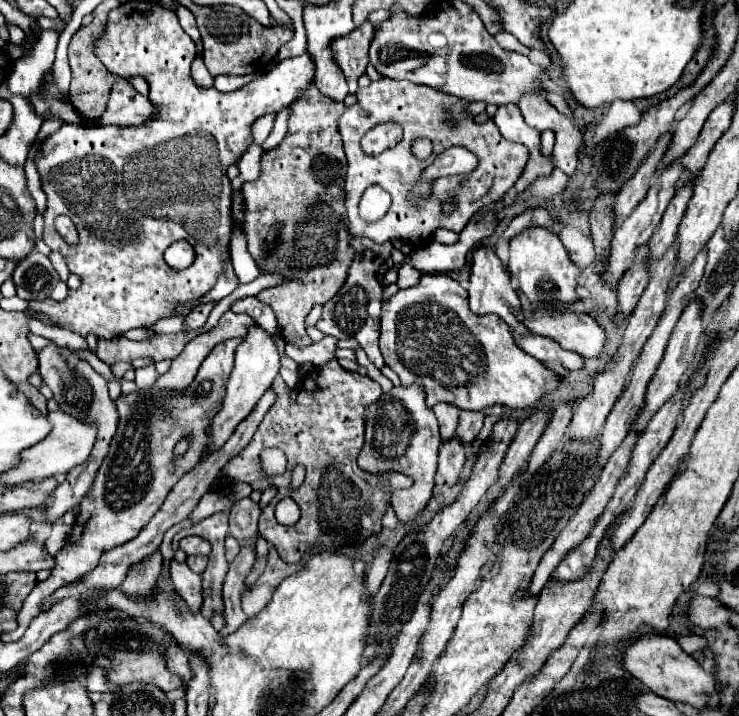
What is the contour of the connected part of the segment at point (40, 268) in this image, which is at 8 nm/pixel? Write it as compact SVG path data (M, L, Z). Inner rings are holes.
M37 251L37 257L29 255L17 263L13 281L17 285L19 297L27 301L41 301L51 295L55 283L59 281L59 275L55 273L49 257Z

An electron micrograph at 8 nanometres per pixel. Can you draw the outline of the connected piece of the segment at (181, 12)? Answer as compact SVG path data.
M177 9L175 13L177 13L177 17L179 17L179 23L181 23L183 31L185 31L193 41L199 41L199 31L197 31L193 13L191 13L189 9Z

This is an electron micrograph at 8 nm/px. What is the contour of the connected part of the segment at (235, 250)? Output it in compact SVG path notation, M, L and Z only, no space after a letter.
M237 229L231 239L231 259L233 259L233 269L237 275L239 283L249 283L259 277L259 269L253 261L253 257L247 251L247 235L243 229Z

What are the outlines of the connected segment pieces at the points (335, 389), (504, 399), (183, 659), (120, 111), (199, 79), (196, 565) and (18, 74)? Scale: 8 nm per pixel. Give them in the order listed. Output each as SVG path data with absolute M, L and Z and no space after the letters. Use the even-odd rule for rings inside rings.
M331 359L305 377L305 387L297 389L295 401L291 401L291 389L281 377L275 379L271 389L277 397L275 405L267 411L253 441L221 469L209 491L215 491L219 483L249 483L251 487L261 491L265 491L267 487L275 487L277 495L265 509L265 515L269 519L263 515L263 519L259 521L259 535L265 537L287 563L299 563L303 553L311 549L323 535L325 539L335 539L335 545L349 545L361 543L369 535L379 533L385 503L389 501L387 485L385 479L373 479L373 475L361 471L357 467L357 455L363 447L365 435L363 411L367 409L367 403L379 399L379 395L383 393L381 387L369 377L345 371L337 363L337 359ZM265 447L277 447L287 455L287 471L283 475L263 479L263 475L259 473L259 453ZM297 463L305 467L305 481L299 489L291 489L291 471ZM283 497L291 497L301 509L301 519L295 525L281 525L275 519L275 505Z
M425 273L425 275L421 275L421 281L419 281L415 287L401 289L399 293L395 293L395 295L389 297L387 301L383 301L381 339L379 339L379 345L381 345L381 353L383 353L383 357L385 357L385 363L399 375L401 385L411 385L411 383L423 383L423 385L425 385L425 389L427 389L427 405L429 405L429 407L433 407L433 405L439 403L439 401L453 403L453 405L457 405L459 409L467 409L467 411L483 411L485 407L491 407L491 405L495 405L495 403L505 405L505 407L511 407L511 409L535 407L537 401L539 401L545 393L555 391L555 387L559 385L559 377L557 377L553 371L549 371L547 367L543 367L537 359L531 359L531 355L527 355L523 349L515 347L515 341L511 339L511 329L509 329L509 325L507 325L501 317L497 317L497 315L475 315L475 313L471 313L469 303L467 303L467 291L465 291L455 279L451 279L451 277L445 275L445 273Z
M175 647L175 651L167 651L167 663L171 663L171 671L175 671L177 675L181 675L183 689L185 689L193 673L191 673L191 669L187 665L187 655L183 653L183 649Z
M115 77L115 87L99 125L141 125L151 119L151 111L155 111L155 107L151 107L145 95L137 93L123 77Z
M197 55L193 61L193 79L199 87L213 87L213 77L209 75L203 59Z
M189 555L187 557L187 565L191 567L191 571L195 571L195 573L203 573L205 571L205 567L207 567L207 555Z
M43 31L33 51L27 57L21 57L13 63L9 75L9 91L27 97L31 91L41 91L45 85L45 75L53 67L55 47L59 35L55 31Z

